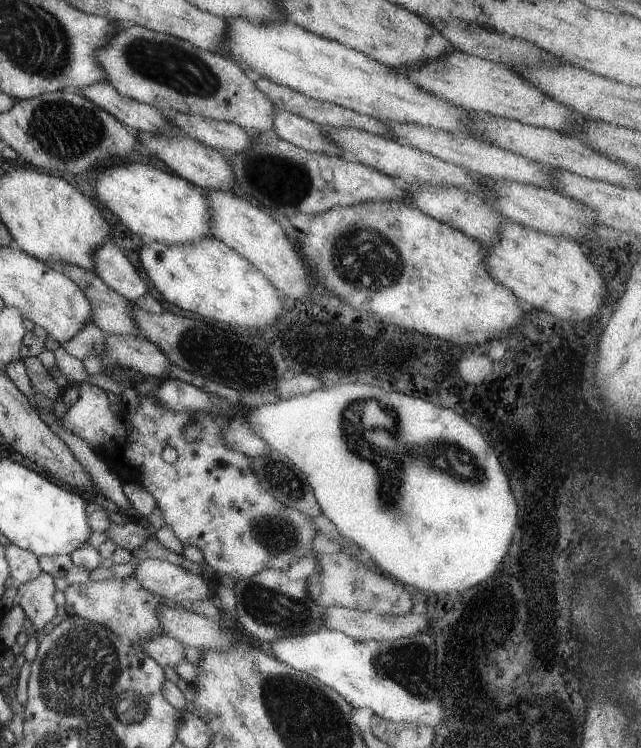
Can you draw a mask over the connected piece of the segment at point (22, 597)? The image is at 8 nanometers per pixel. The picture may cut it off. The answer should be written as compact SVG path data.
M46 572L39 573L33 580L16 584L19 596L17 603L22 608L25 618L32 628L47 629L54 618L56 604L53 601L53 577Z

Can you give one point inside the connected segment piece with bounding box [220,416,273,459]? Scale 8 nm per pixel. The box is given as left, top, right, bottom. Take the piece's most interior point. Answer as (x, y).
(236, 434)

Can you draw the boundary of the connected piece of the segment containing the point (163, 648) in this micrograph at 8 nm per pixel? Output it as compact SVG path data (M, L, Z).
M165 633L141 639L140 644L134 646L152 658L160 667L170 666L173 668L184 658L182 644Z

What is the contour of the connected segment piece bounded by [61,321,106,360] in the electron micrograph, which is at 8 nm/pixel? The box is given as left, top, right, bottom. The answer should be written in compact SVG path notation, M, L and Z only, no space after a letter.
M87 321L67 342L61 344L61 347L73 358L82 360L84 356L92 352L104 354L105 335L91 321Z

